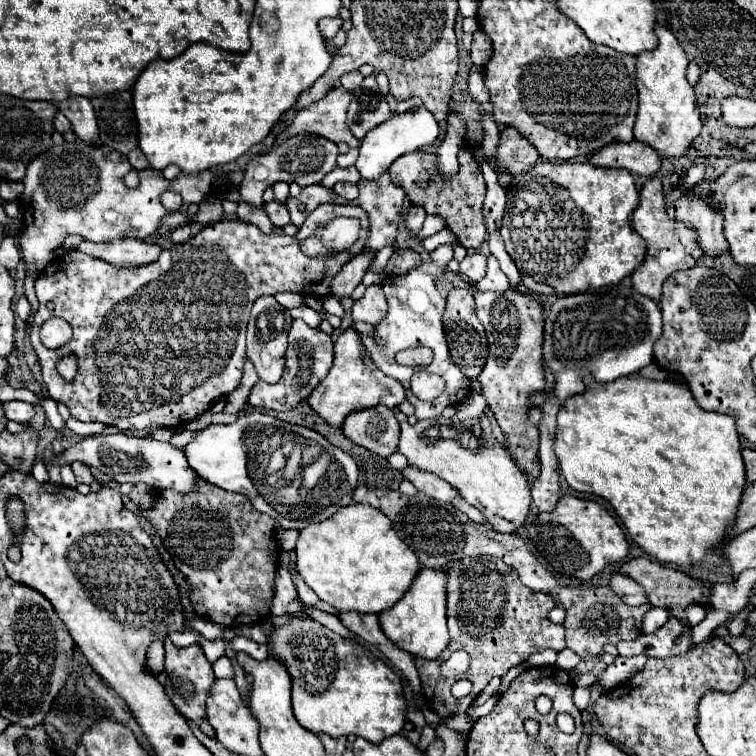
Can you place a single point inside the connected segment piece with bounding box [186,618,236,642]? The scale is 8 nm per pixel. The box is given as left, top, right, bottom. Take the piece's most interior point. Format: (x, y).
(210, 631)

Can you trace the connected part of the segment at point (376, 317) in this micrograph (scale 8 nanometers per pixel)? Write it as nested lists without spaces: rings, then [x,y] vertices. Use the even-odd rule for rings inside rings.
[[[374,284],[374,286],[368,286],[364,298],[354,302],[352,320],[360,320],[366,324],[378,326],[378,322],[382,322],[382,318],[386,316],[386,310],[388,310],[388,304],[386,304],[382,286]]]

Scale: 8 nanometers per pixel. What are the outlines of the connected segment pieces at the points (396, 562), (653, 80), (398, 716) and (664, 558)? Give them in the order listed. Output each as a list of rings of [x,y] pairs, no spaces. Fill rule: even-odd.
[[[350,504],[340,508],[330,522],[310,524],[300,530],[296,554],[304,582],[336,610],[380,614],[406,594],[422,570],[418,556],[398,538],[390,518],[370,504]]]
[[[656,24],[658,46],[652,52],[636,56],[636,88],[638,88],[638,116],[634,124],[634,138],[650,144],[660,156],[684,156],[700,134],[700,112],[696,94],[686,80],[688,58],[680,42],[666,28]]]
[[[292,618],[288,624],[280,626],[268,642],[268,648],[274,656],[278,656],[292,674],[292,706],[296,720],[314,734],[330,734],[338,736],[360,736],[374,744],[394,736],[402,730],[406,718],[406,700],[402,692],[400,676],[388,668],[380,658],[368,652],[364,646],[346,640],[316,620],[302,620]]]
[[[638,374],[630,378],[618,378],[614,382],[608,382],[606,386],[594,386],[590,382],[590,390],[586,394],[578,394],[578,398],[570,398],[570,402],[564,402],[558,412],[558,424],[556,424],[556,440],[554,440],[554,452],[558,456],[560,472],[564,474],[566,482],[570,488],[582,494],[594,494],[602,496],[612,504],[620,520],[624,522],[630,538],[644,548],[648,554],[658,558],[660,562],[672,562],[678,566],[688,566],[688,564],[702,564],[702,562],[712,562],[718,564],[724,560],[722,552],[722,538],[730,530],[730,524],[734,522],[742,490],[746,488],[746,476],[744,476],[744,460],[742,460],[742,448],[740,448],[740,436],[736,432],[736,424],[732,416],[722,416],[716,412],[704,412],[688,386],[682,386],[678,382],[668,382],[668,380],[650,380],[642,378]]]

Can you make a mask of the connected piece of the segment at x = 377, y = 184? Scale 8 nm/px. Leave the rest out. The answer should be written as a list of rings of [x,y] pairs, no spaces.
[[[384,174],[380,180],[358,182],[360,196],[356,198],[356,206],[366,210],[368,222],[374,224],[374,230],[370,230],[370,244],[368,248],[380,250],[388,242],[394,244],[396,232],[398,232],[398,220],[404,206],[404,190],[396,186],[388,174]]]

